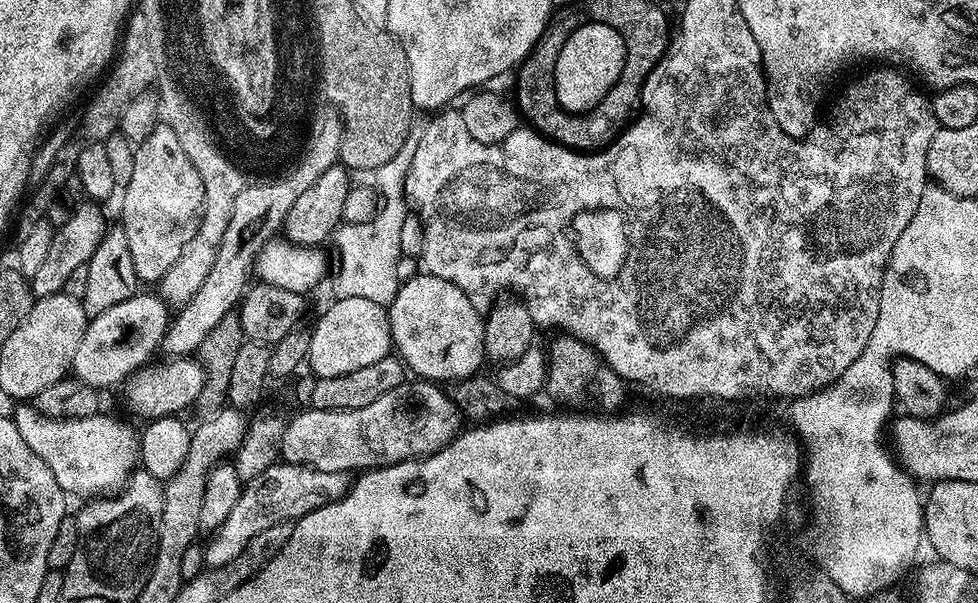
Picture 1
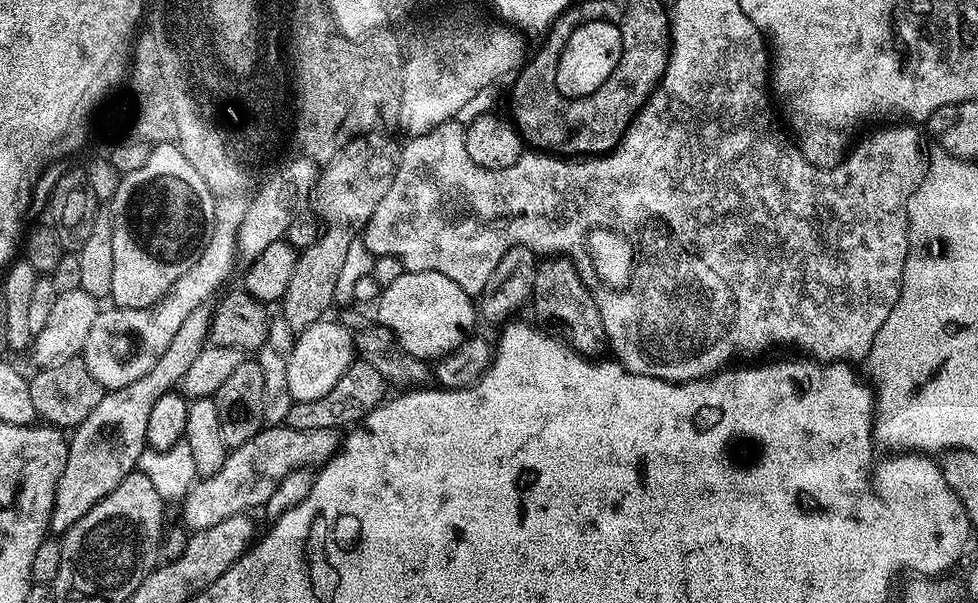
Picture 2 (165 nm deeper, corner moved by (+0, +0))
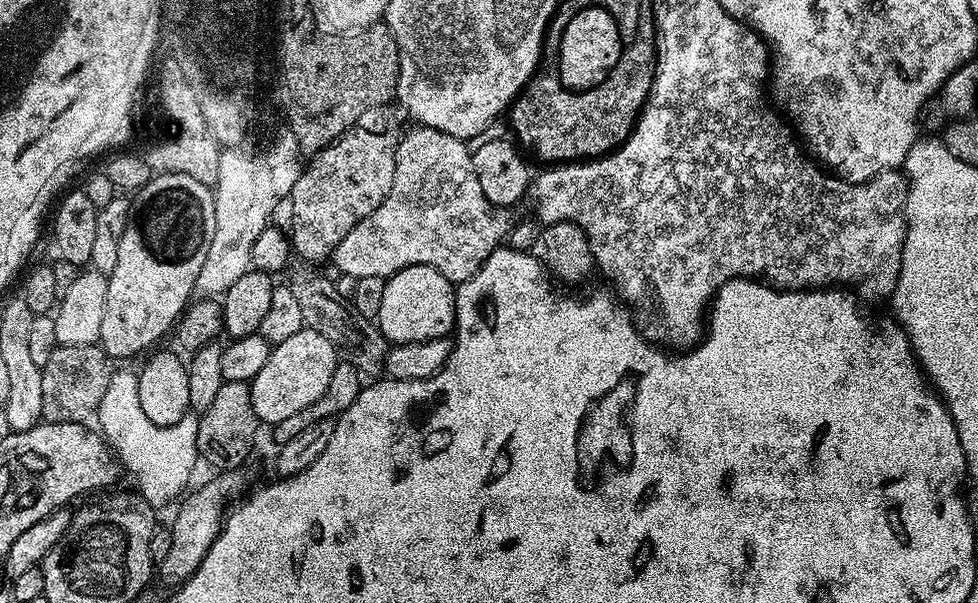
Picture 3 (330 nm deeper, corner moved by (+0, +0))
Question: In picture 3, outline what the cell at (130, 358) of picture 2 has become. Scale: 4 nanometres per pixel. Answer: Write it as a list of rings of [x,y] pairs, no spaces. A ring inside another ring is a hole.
[[[289,130],[285,131],[284,134],[285,134],[285,136],[278,137],[277,140],[276,140],[276,144],[270,145],[269,148],[265,150],[265,152],[240,152],[240,151],[244,151],[244,150],[237,150],[235,147],[232,147],[232,146],[225,147],[223,149],[223,151],[221,151],[220,162],[218,164],[218,178],[216,179],[216,182],[215,182],[215,185],[214,185],[214,238],[212,239],[212,241],[210,241],[208,243],[208,253],[206,254],[206,262],[204,263],[204,265],[202,266],[202,270],[198,274],[198,282],[196,283],[196,292],[199,293],[199,295],[201,297],[204,297],[204,298],[219,297],[230,286],[234,286],[234,282],[238,282],[238,278],[242,278],[242,274],[246,274],[247,272],[249,272],[249,270],[253,267],[251,251],[254,250],[254,244],[255,244],[256,240],[258,240],[258,236],[260,234],[262,234],[262,232],[264,230],[266,230],[268,228],[268,226],[270,225],[270,221],[273,219],[273,218],[271,218],[271,216],[275,214],[276,207],[278,207],[279,204],[283,202],[283,200],[284,200],[284,203],[285,203],[285,201],[287,201],[289,199],[289,197],[291,197],[292,191],[294,190],[294,182],[298,182],[298,178],[304,173],[304,165],[306,163],[306,160],[305,160],[305,157],[303,155],[301,155],[298,140],[295,138],[292,131],[289,131]]]

